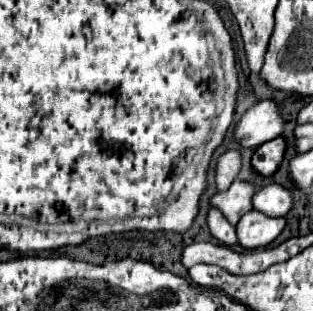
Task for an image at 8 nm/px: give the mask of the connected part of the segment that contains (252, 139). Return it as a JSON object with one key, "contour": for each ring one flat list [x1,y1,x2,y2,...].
{"contour":[[270,99,256,103,250,107,234,129,234,139,248,149,256,149,258,145,272,141,282,133,282,117,278,115,278,105]]}

